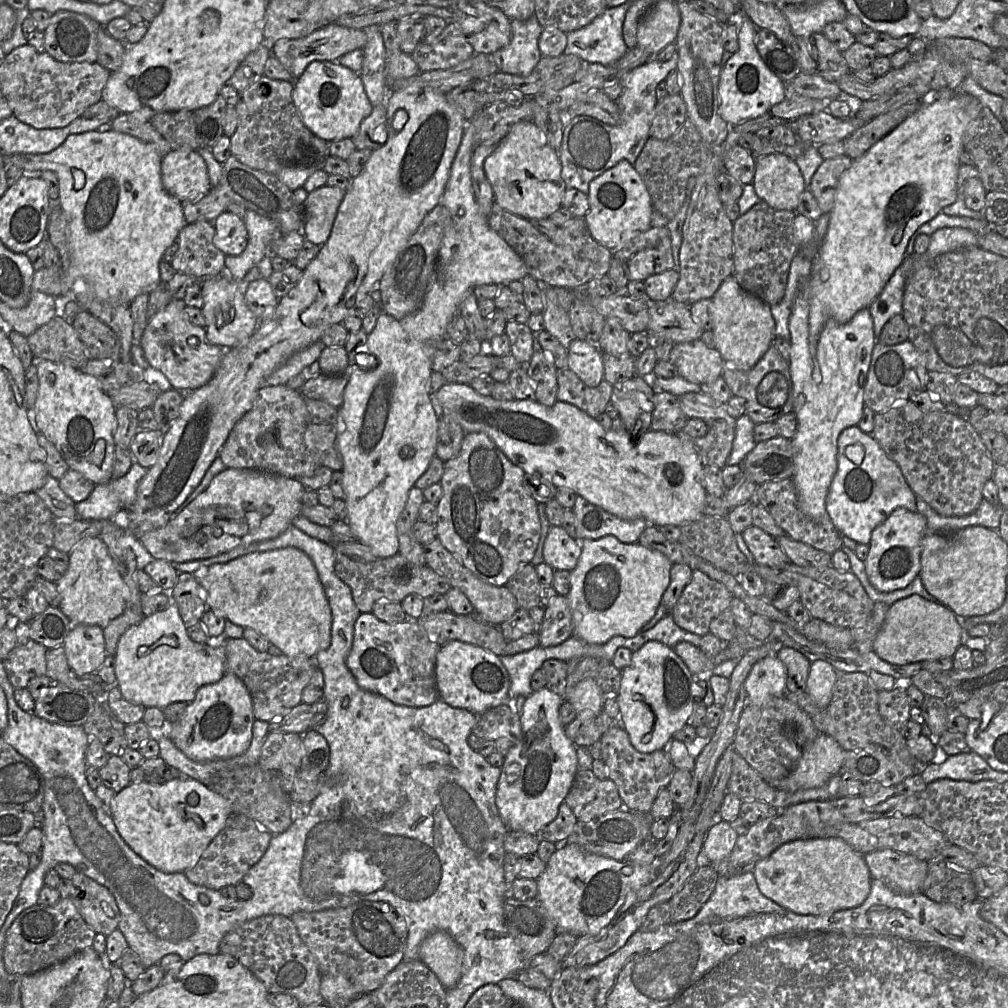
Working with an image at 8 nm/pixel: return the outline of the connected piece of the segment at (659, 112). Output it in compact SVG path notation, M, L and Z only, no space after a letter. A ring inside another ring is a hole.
M680 94L667 95L655 106L650 138L665 140L675 135L686 120L686 105Z

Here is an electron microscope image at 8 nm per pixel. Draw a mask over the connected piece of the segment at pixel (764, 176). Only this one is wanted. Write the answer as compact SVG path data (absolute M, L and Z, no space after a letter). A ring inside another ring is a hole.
M783 154L758 157L755 161L755 175L752 185L761 201L775 210L795 211L799 197L806 189L799 167L795 161Z

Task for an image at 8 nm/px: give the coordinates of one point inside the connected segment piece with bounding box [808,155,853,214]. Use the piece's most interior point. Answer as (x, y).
(823, 186)

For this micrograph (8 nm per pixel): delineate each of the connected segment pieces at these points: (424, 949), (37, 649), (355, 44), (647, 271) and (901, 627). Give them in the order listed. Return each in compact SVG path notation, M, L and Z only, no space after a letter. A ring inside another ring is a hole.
M444 931L427 936L419 948L419 959L432 970L445 989L453 988L462 975L462 948Z
M30 639L25 645L16 645L2 661L11 685L15 689L27 688L29 681L45 676L48 649Z
M329 23L310 34L290 40L279 40L271 46L271 54L291 73L295 80L302 76L307 67L315 61L339 60L345 54L363 49L367 42L364 30L351 29L336 23Z
M664 237L655 248L636 253L628 262L629 280L644 282L648 277L674 267L670 237Z
M911 595L889 607L883 626L874 640L873 651L886 662L902 665L954 658L961 644L962 628L953 611L938 601L929 601L919 595Z

